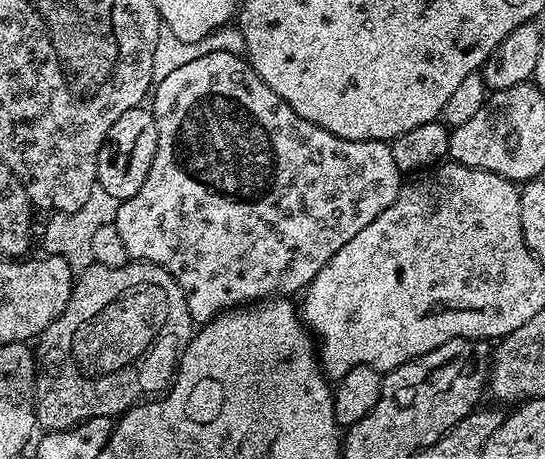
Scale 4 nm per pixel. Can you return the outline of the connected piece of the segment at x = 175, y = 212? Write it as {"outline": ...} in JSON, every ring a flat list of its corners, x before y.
{"outline":[[210,52,206,56,198,56,198,60,194,60,190,64,185,64,183,68,178,68,174,72,170,72,170,76,166,76,166,80,155,83,154,93,150,98,150,109,156,121,156,127,158,128,158,148,154,152,154,164,150,164,150,172,146,176,142,188,138,188,138,192,134,192,134,196,125,198,119,203,114,224,118,228,118,236,122,236,122,241,126,243,126,252,128,253,129,259,152,262,155,266,161,266,163,270,170,272,170,276,174,279,176,285,182,288,182,292,186,296,188,311,190,312,193,323,196,324,210,322,213,318,217,318,217,316,223,314,225,310,240,308,245,304,255,304,265,298,273,296,292,296,295,295,295,290,300,292,311,286,314,276,318,276,318,272,330,260,330,256,334,256,334,252,338,252,338,248,342,248,342,244,350,244,350,240,354,240,354,236,358,236,358,232,362,232,362,228,366,228,366,224,370,224,370,220,374,220,382,212,386,212,386,208,390,208,390,204,394,204,394,200,398,196,402,185,402,173,397,164,394,164,392,147,388,142,355,142,354,140,339,138,330,132,326,132,321,126,314,125,310,120,298,116,294,112,294,108,290,108,290,104,286,104,282,101,280,97,252,71,251,65,239,54,231,54,230,52]]}

